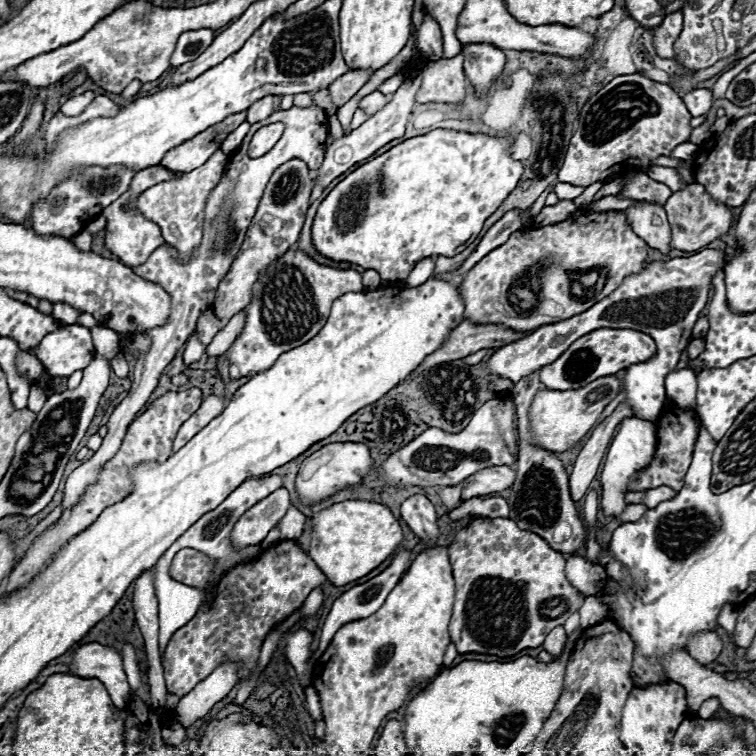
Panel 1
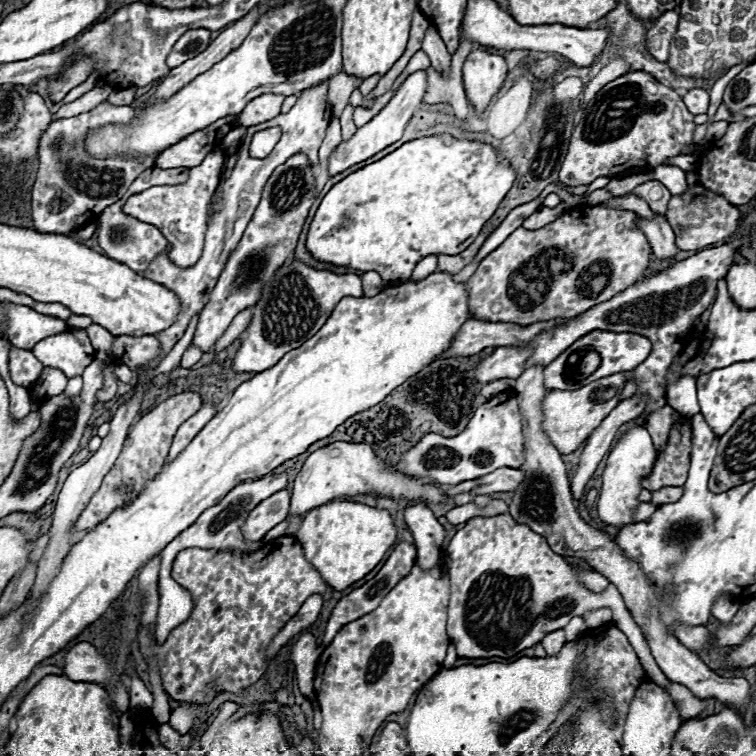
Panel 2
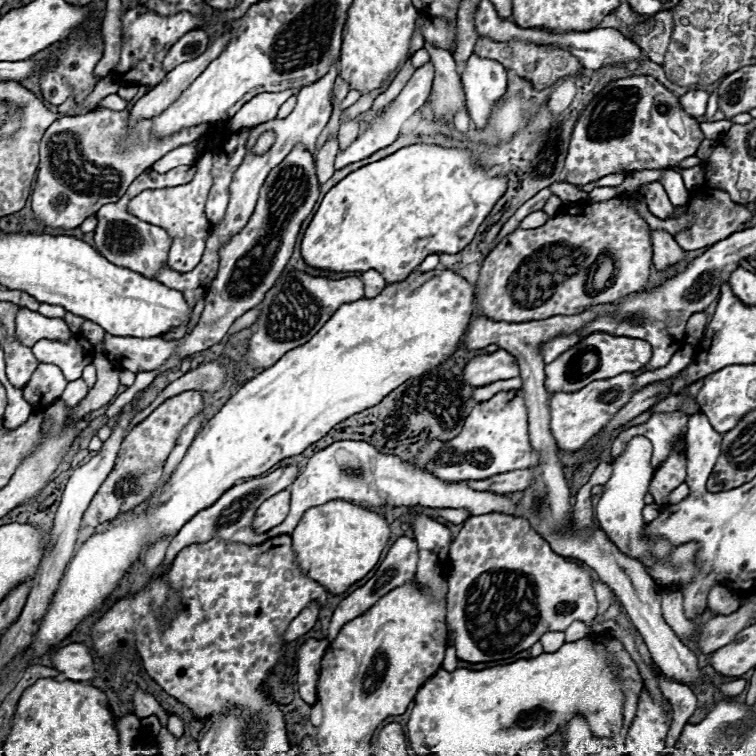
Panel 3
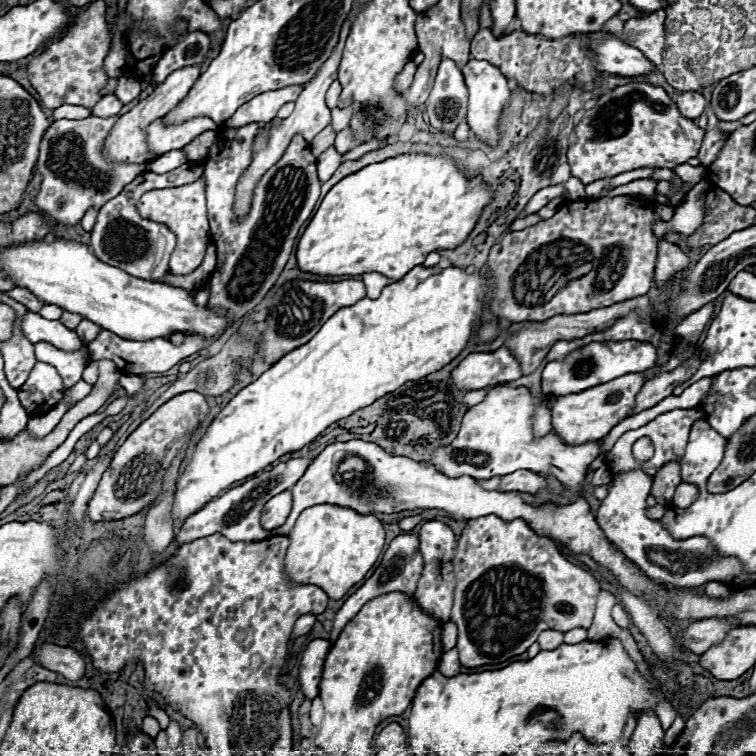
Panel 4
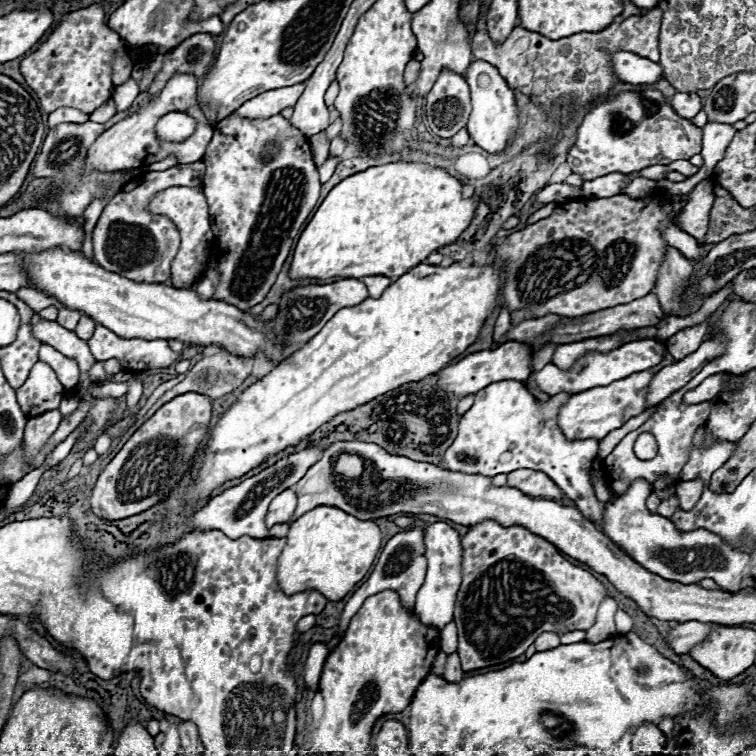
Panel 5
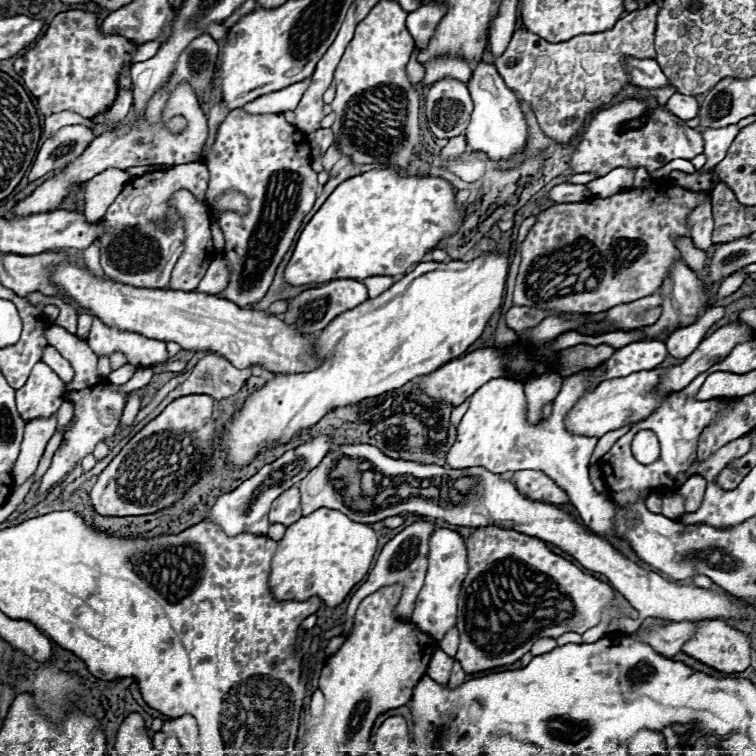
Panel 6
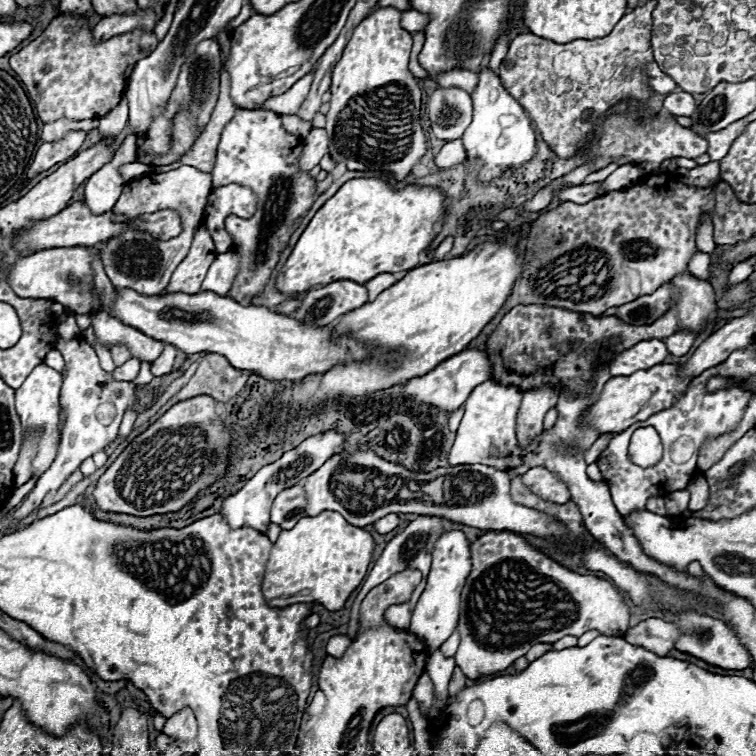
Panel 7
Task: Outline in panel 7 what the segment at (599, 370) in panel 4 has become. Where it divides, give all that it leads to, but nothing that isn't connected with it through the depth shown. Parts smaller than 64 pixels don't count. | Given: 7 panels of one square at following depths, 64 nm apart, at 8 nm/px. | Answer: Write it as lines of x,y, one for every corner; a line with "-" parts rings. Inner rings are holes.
658,338
638,342
636,346
622,352
620,356
616,356
610,362
610,374
612,376
630,376
638,370
648,370
656,364
662,364
668,354
670,352
668,352
666,344
-
536,388
530,392
524,392
518,416
516,416
516,438
520,448
526,448
532,438
536,438
544,426
544,414
556,406
558,392
548,388

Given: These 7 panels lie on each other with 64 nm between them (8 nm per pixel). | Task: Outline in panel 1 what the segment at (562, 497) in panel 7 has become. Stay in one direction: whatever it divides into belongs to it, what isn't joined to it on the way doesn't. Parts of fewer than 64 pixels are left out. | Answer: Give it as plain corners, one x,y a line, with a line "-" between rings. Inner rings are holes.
496,466
486,468
464,480
466,488
462,490
462,500
474,498
474,496
486,496
494,492
502,492
510,488
516,480
516,472
510,466

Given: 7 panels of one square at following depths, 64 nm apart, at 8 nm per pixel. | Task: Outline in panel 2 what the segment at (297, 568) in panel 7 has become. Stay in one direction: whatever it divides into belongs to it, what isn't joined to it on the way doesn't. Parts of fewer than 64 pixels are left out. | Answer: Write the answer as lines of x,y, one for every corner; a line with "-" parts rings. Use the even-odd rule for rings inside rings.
334,500
312,508
298,532
296,542
304,550
304,558
320,572
324,582
334,590
346,590
350,584
362,580
388,552
396,540
396,528
386,510
370,508
360,502

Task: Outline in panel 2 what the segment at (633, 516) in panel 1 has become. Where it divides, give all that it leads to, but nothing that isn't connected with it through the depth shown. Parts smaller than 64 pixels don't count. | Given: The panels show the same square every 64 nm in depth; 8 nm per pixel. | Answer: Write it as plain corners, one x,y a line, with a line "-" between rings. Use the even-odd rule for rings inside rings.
642,502
640,506
638,506
638,510
634,512
634,518
638,520
638,522
644,522
644,520
648,520
650,516
652,516
652,512
656,512
656,504
652,504
652,502

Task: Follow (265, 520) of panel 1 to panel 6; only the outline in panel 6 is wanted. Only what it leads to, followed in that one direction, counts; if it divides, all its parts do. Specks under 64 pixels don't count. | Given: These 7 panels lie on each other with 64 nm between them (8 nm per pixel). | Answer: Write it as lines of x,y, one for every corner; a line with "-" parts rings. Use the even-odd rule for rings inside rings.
292,486
290,490
282,492
270,510
270,522
272,524
284,524
284,526
292,526
298,518
302,518
300,512
300,490
296,486

